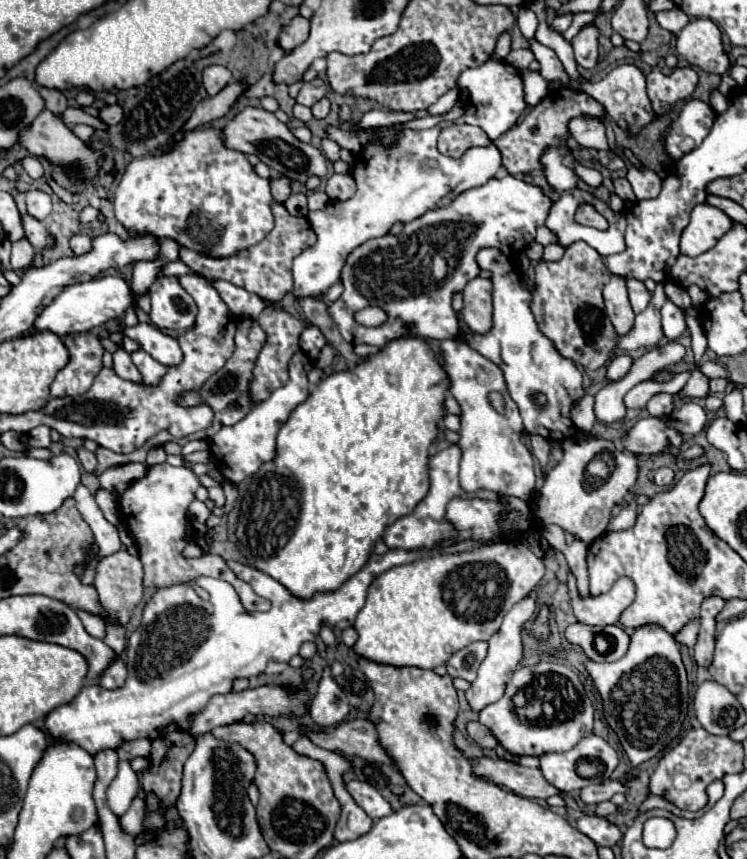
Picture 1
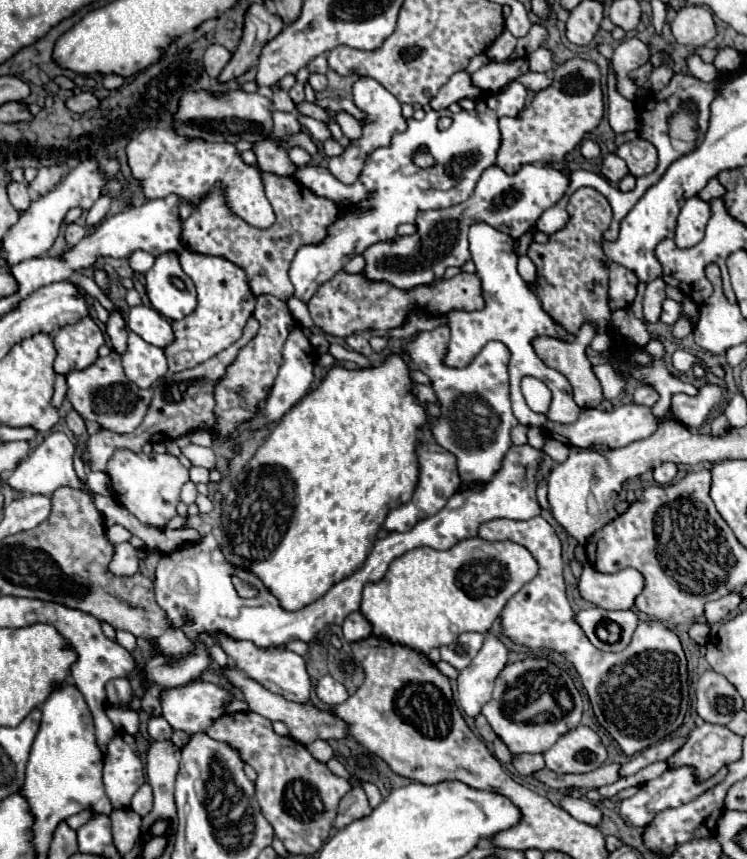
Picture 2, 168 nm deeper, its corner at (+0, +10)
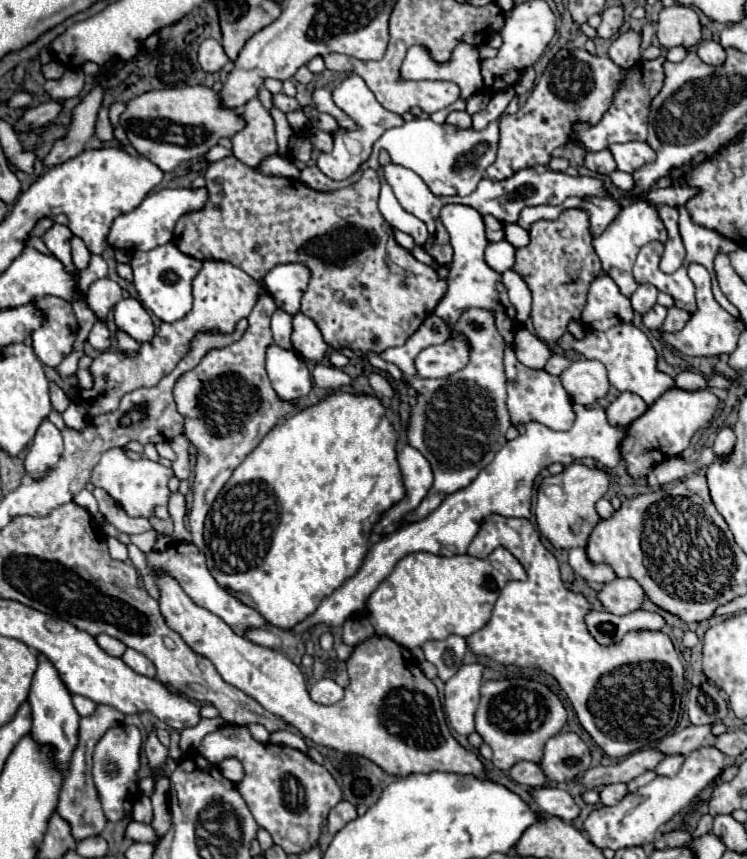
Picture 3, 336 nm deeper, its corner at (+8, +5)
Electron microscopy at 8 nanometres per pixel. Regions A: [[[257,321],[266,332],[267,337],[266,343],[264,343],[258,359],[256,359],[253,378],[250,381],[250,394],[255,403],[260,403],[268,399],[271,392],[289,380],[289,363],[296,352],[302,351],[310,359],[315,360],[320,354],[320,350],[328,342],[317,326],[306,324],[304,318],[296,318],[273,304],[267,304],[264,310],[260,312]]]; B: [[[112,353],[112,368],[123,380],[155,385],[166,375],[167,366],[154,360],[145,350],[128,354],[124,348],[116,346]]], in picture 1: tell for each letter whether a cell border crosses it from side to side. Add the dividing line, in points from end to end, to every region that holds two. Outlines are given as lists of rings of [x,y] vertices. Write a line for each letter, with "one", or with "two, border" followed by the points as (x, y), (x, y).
A: two, border (306, 324), (299, 335), (298, 345), (301, 350)
B: two, border (131, 354), (130, 359), (139, 371), (141, 381)

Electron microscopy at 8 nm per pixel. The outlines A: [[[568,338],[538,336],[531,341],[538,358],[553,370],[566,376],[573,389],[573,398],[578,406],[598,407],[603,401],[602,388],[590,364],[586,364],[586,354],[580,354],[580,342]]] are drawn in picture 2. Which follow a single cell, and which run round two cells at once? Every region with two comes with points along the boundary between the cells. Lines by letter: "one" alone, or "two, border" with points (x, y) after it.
A: one

